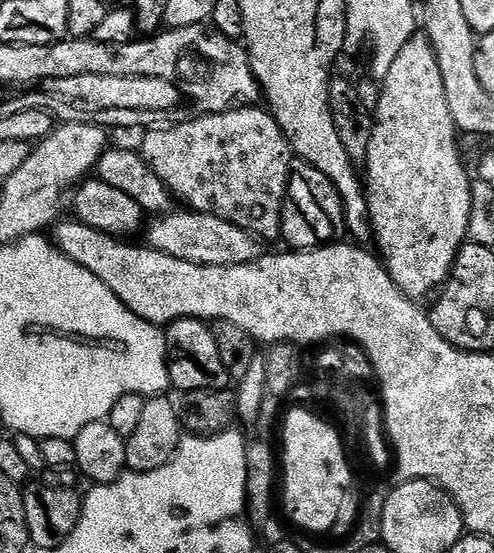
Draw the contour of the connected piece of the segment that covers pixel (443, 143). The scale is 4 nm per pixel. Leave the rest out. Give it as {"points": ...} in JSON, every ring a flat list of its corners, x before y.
{"points":[[414,34,408,45,400,49,392,69,388,69,388,77,380,80,379,87,382,88,378,91,378,104,372,107,373,127,364,170,373,242,378,243,377,254,392,281,409,299,422,301,446,282,459,249,467,242,476,214,474,191,458,152,460,135,452,121,452,109,448,109,448,97,444,97,444,77,440,77,440,65,426,34]]}

